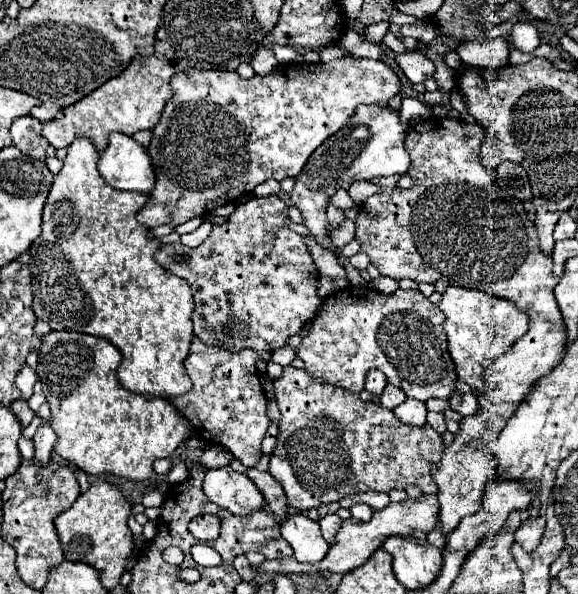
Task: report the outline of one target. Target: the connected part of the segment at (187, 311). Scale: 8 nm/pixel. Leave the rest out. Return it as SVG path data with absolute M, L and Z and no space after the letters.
M77 138L69 146L61 172L55 176L43 210L43 232L29 250L33 256L29 262L33 274L33 312L39 320L45 320L51 330L71 330L113 342L123 356L117 380L125 390L133 394L177 398L191 390L183 360L187 358L193 340L193 294L183 278L171 276L153 260L153 254L159 250L159 240L135 218L137 210L145 204L147 194L119 192L107 186L97 172L97 160L99 152L93 150L89 138Z

